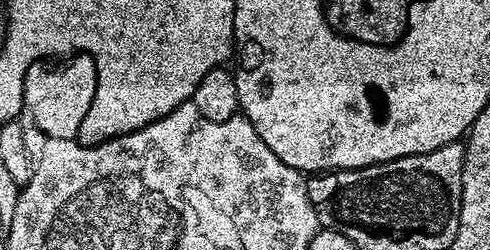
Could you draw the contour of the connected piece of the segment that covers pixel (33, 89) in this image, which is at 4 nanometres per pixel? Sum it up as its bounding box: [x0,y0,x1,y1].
[22,53,98,139]

